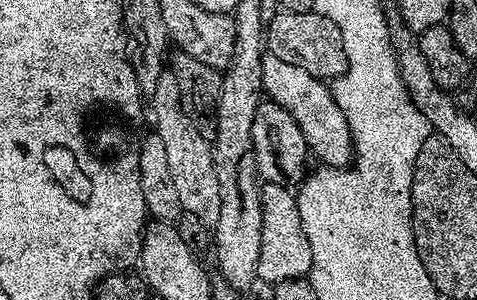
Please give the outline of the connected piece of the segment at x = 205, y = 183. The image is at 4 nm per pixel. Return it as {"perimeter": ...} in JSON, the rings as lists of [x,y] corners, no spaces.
{"perimeter":[[[164,70],[156,82],[156,90],[148,97],[148,112],[154,115],[153,131],[164,142],[164,150],[168,154],[168,167],[172,169],[172,179],[176,181],[176,190],[180,193],[180,202],[183,212],[196,214],[200,222],[212,226],[220,218],[220,186],[216,182],[216,166],[214,165],[214,149],[211,141],[199,132],[198,127],[188,118],[188,114],[182,105],[182,91],[180,82],[171,74]]]}

